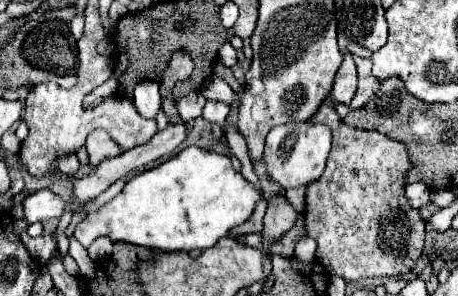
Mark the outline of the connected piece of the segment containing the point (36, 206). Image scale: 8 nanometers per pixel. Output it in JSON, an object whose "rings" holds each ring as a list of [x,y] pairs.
{"rings":[[[42,189],[42,191],[28,195],[22,201],[22,205],[24,205],[24,219],[28,225],[38,223],[38,221],[46,221],[52,217],[60,217],[62,211],[66,209],[64,199],[50,189]]]}

